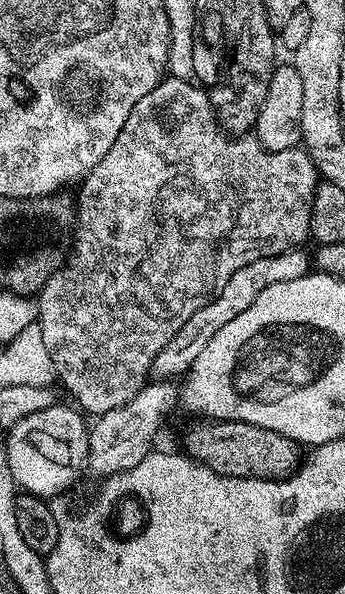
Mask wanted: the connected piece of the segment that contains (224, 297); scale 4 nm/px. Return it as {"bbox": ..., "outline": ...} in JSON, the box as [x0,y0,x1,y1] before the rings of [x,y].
{"bbox":[151,249,309,381],"outline":[[[304,249],[283,251],[274,257],[258,257],[258,261],[250,261],[250,265],[242,265],[242,269],[238,269],[238,273],[233,273],[230,281],[226,281],[226,285],[220,290],[216,299],[210,301],[210,305],[202,305],[202,309],[198,309],[198,313],[194,313],[194,317],[190,317],[190,321],[186,321],[186,325],[178,329],[170,345],[166,345],[166,349],[162,349],[162,353],[158,353],[158,357],[154,359],[151,374],[168,381],[176,377],[172,375],[183,376],[191,371],[194,361],[198,361],[198,353],[206,349],[214,333],[218,333],[222,325],[234,321],[238,313],[250,309],[254,297],[258,297],[262,289],[270,289],[270,285],[278,285],[278,281],[295,281],[298,277],[309,274],[309,271],[308,255]]]}

